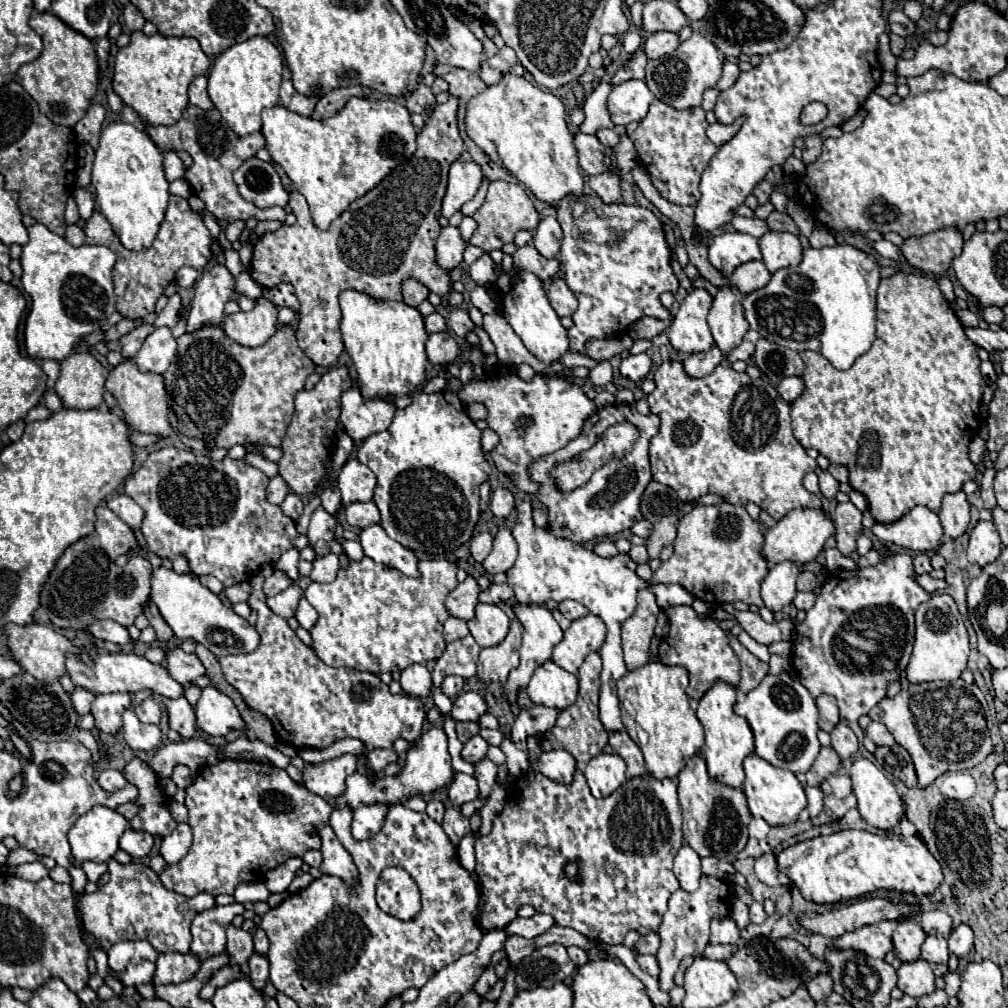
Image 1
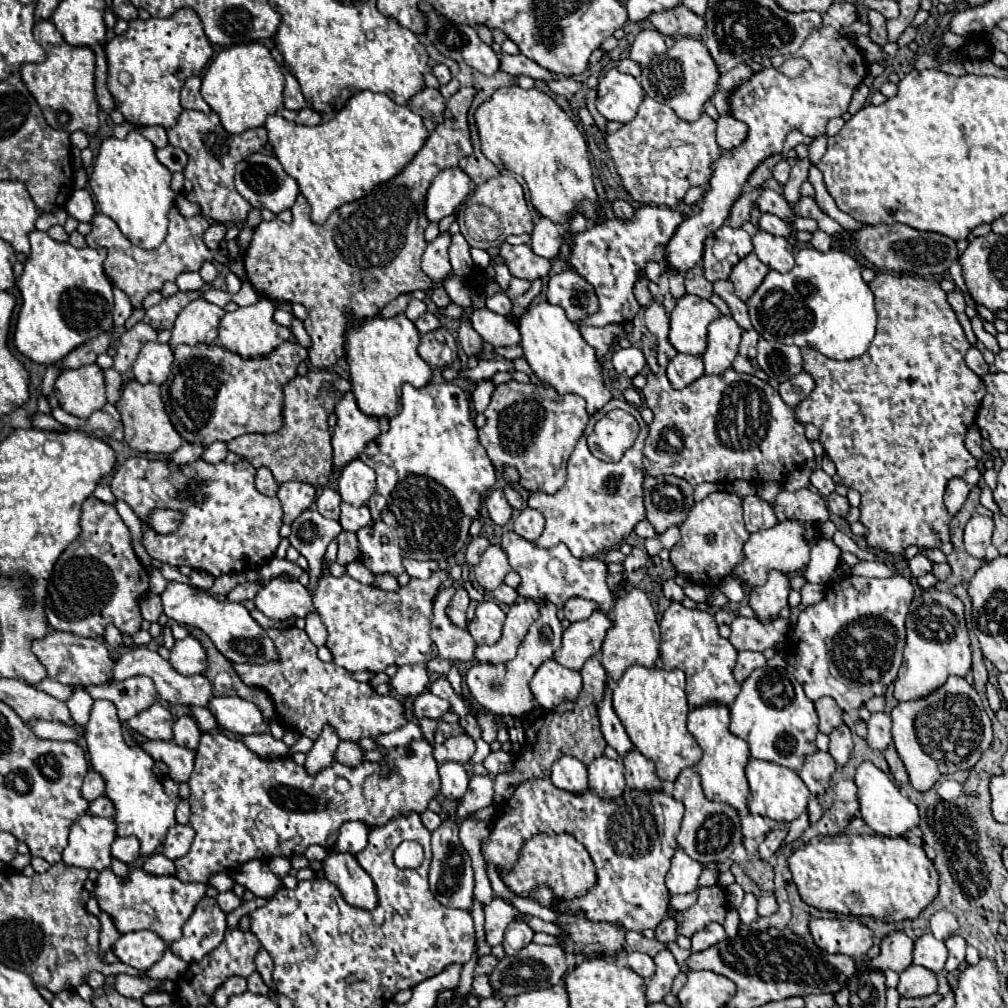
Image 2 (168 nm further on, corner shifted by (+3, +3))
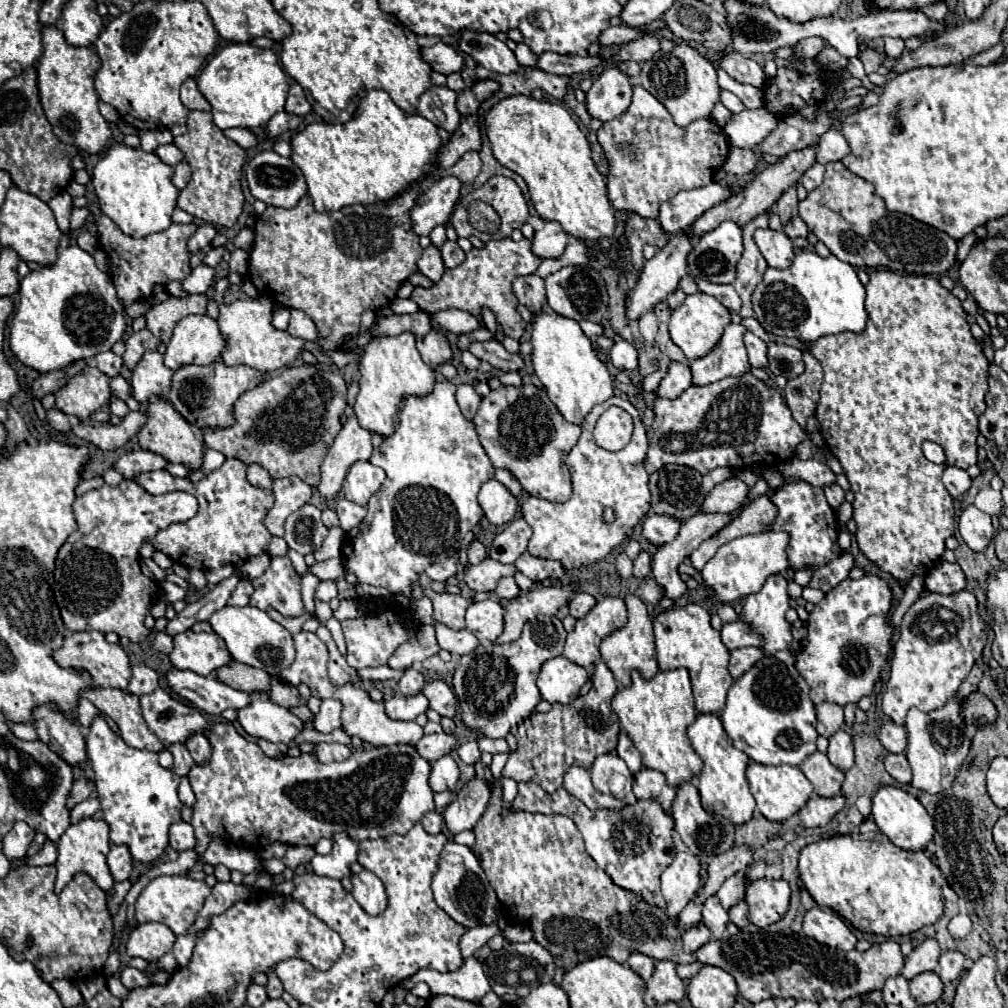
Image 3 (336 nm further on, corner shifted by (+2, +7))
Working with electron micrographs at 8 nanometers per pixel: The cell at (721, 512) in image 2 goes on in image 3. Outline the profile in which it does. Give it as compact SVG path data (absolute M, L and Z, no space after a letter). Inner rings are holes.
M729 478L729 480L717 484L705 496L701 512L703 514L733 514L745 502L747 494L749 494L749 488L741 480Z

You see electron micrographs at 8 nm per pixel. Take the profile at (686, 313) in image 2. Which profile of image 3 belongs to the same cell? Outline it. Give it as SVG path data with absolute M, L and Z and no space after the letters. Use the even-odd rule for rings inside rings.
M697 292L693 296L687 296L685 302L673 310L669 320L669 332L671 332L671 340L683 350L685 358L691 362L705 356L719 342L723 328L727 324L729 324L729 310L717 298Z

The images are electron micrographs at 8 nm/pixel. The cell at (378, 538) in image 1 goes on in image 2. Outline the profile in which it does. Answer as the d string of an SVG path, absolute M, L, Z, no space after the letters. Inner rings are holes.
M404 560L404 568L412 578L430 578L434 572L440 570L436 562L418 562L418 560Z

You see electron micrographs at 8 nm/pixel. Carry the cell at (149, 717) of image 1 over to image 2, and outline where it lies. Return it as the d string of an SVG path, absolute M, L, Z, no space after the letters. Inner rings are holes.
M132 676L106 686L88 686L86 690L94 700L110 700L118 710L120 722L126 722L134 714L146 710L146 706L158 698L156 686L148 676Z

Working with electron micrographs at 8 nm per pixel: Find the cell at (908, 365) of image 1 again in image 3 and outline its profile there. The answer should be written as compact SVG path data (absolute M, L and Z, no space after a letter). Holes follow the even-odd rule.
M873 270L869 274L869 284L867 284L867 300L865 300L867 312L869 312L869 322L863 334L853 334L853 332L843 332L843 334L835 334L835 336L823 336L817 342L809 344L809 352L821 362L825 378L821 384L821 398L817 402L815 408L815 418L819 420L819 432L823 436L823 440L827 442L829 450L833 452L833 456L841 462L843 472L851 484L851 490L855 494L853 500L853 520L857 522L857 544L863 550L863 554L875 562L883 572L895 576L901 584L909 582L909 576L913 574L921 574L925 576L929 568L935 566L935 562L941 558L941 554L945 552L945 540L949 536L953 536L955 530L955 510L953 510L953 498L949 496L949 492L945 490L945 486L941 484L941 474L945 470L945 466L933 464L929 462L923 452L921 452L921 444L925 440L937 442L947 456L947 464L949 466L957 466L957 468L969 468L971 464L977 464L977 418L979 414L983 414L985 410L985 394L987 394L987 358L983 356L983 348L977 344L977 340L971 336L969 332L969 324L967 324L967 314L961 308L961 300L955 298L947 288L943 288L939 284L937 278L933 276L917 276L917 274L895 274L891 270Z

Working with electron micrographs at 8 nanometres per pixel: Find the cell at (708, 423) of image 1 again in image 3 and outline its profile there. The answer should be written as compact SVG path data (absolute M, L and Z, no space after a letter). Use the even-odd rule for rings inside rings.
M753 374L743 376L729 376L721 382L707 384L707 386L691 386L679 398L655 398L655 422L647 430L649 436L649 452L645 460L645 470L653 474L665 464L683 464L697 470L701 476L707 472L727 466L733 470L741 470L741 462L745 462L751 454L771 454L777 462L787 462L793 458L795 448L805 440L803 428L793 420L789 406L785 404L781 392L777 388L767 386L763 380L755 378Z

